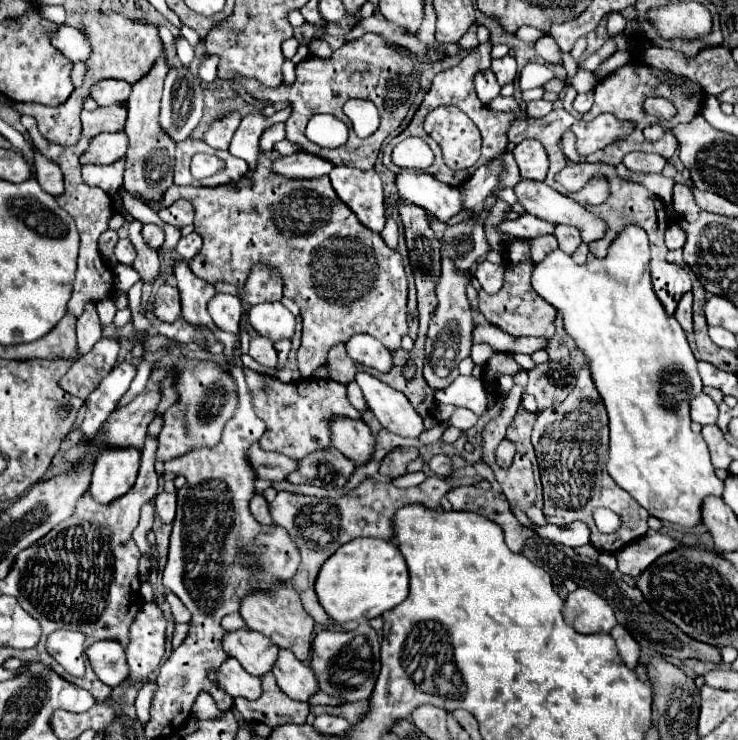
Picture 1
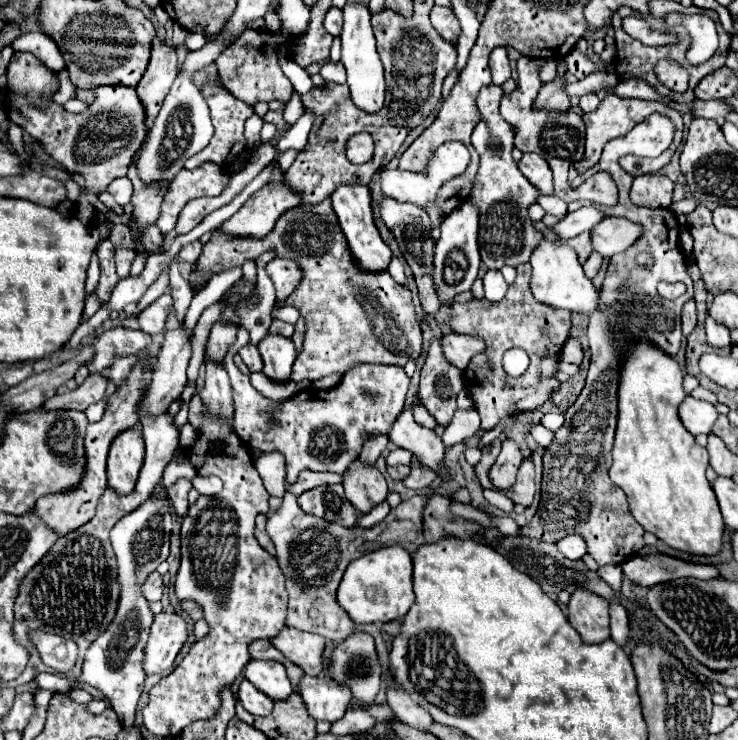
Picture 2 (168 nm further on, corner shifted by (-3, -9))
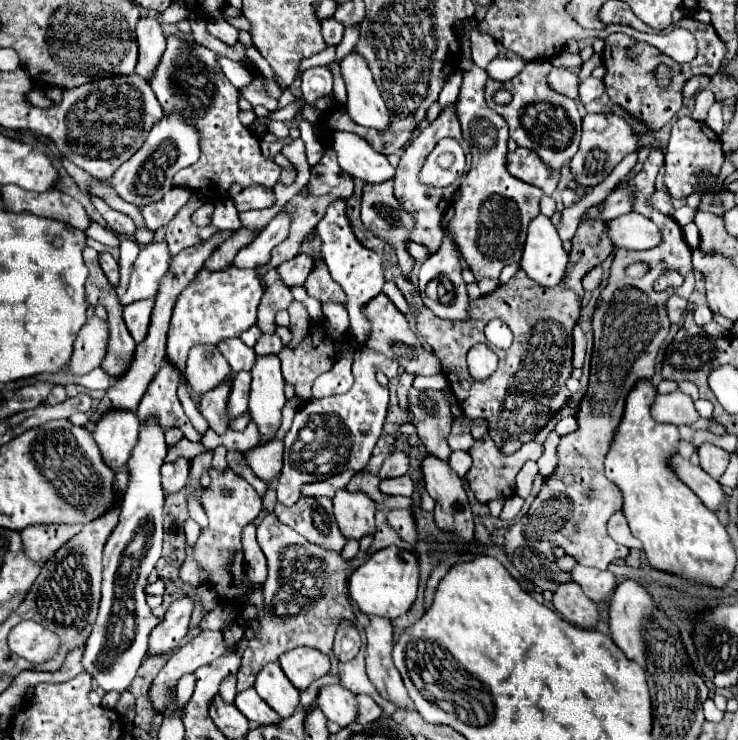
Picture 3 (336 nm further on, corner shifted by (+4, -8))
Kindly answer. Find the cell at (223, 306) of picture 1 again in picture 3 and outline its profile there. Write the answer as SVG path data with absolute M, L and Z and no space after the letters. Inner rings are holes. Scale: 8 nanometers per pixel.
M197 345L189 351L185 379L195 395L203 395L231 377L233 371L215 345Z

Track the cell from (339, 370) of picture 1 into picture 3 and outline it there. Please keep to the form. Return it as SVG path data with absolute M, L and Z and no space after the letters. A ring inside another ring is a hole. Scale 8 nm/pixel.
M387 179L385 183L365 183L363 197L361 197L361 221L371 233L375 233L379 239L383 239L385 243L389 243L395 249L403 275L409 275L415 259L405 251L405 241L409 239L409 233L413 229L413 215L403 211L399 201L395 199L393 179Z

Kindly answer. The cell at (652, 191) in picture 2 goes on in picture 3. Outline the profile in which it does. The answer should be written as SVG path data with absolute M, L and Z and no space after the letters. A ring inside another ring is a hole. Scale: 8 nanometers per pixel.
M655 191L655 193L653 193L653 207L659 209L661 213L665 213L665 215L671 215L673 203L671 203L669 193L667 193L667 191Z

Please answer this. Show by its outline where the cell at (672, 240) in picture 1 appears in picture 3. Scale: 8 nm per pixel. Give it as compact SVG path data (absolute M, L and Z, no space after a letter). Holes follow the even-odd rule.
M689 223L683 227L683 233L685 233L685 239L689 243L691 249L697 249L699 247L699 231L697 231L697 225L695 223Z

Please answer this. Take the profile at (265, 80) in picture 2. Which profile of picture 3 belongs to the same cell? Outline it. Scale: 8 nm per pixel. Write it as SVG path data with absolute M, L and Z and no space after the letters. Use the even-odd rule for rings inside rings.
M251 73L251 77L253 77L253 83L251 83L249 87L241 89L243 97L245 97L253 107L263 105L263 107L265 107L265 109L269 109L269 111L277 111L277 99L271 99L271 97L267 95L267 91L265 91L265 87L263 87L263 81L261 81L261 77L259 77L257 73Z

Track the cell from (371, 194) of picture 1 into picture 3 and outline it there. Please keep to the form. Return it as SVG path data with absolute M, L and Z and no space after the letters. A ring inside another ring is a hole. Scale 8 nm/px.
M343 199L335 201L327 209L327 215L317 225L317 233L321 237L321 253L323 253L323 259L329 267L329 273L347 293L347 311L349 311L349 317L351 317L349 337L351 337L355 347L363 347L365 339L369 339L369 331L371 331L371 323L365 317L363 309L365 309L365 303L369 303L369 299L373 299L381 293L381 287L385 283L383 267L381 267L383 259L381 259L379 253L363 247L357 241L357 237L351 231L349 219L345 215L345 201Z

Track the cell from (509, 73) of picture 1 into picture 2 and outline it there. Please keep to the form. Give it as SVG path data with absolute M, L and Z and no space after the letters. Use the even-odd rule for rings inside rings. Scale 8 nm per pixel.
M494 48L492 50L492 54L490 54L490 70L492 70L492 82L496 86L502 86L506 80L512 78L506 48Z

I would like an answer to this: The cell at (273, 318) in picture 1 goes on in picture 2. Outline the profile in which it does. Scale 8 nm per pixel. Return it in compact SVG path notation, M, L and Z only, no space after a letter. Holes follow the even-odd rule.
M268 332L260 344L258 350L264 360L264 374L276 382L284 382L290 378L290 368L296 360L296 348L292 338L286 338L282 334Z

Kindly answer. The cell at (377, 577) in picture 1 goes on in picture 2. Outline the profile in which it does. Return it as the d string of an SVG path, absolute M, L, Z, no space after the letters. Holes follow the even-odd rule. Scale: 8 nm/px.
M388 546L352 560L336 592L336 600L340 608L344 608L344 612L350 616L350 620L358 626L402 618L414 604L410 554L400 546Z

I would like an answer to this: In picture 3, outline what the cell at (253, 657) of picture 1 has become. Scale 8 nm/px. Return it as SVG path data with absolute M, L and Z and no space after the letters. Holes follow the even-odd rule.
M269 663L259 671L255 691L283 719L291 717L299 707L299 691L289 683L289 679L285 679L279 663Z

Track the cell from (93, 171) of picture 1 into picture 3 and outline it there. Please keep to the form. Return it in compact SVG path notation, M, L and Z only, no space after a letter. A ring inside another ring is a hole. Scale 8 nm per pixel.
M91 197L91 201L93 201L95 209L101 213L101 217L107 221L109 229L113 229L115 233L125 233L125 235L133 235L133 233L135 233L135 223L131 221L131 217L115 211L115 209L111 209L111 207L109 207L103 199L99 199L99 197Z

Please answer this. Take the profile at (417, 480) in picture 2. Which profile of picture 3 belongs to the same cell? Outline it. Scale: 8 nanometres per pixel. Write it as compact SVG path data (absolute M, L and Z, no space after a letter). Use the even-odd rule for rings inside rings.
M409 475L395 477L395 479L385 479L379 483L379 491L385 495L403 495L409 497L415 491L415 483L409 479Z

